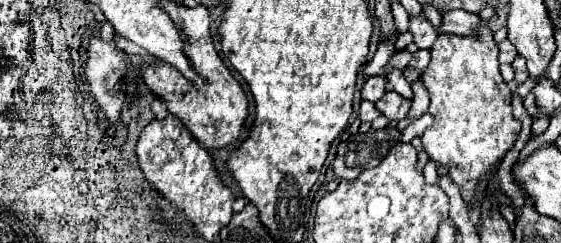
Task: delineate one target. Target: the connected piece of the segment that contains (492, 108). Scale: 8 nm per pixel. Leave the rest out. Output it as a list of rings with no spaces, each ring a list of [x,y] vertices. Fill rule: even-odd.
[[[486,26],[476,28],[476,36],[478,38],[440,34],[430,48],[432,60],[422,72],[422,84],[430,94],[428,112],[434,116],[432,126],[422,134],[422,144],[434,162],[448,166],[448,174],[452,182],[460,186],[466,204],[474,200],[478,180],[496,170],[496,164],[500,164],[504,154],[514,146],[520,132],[520,122],[512,116],[512,92],[498,70],[498,44],[492,38],[492,30]]]

